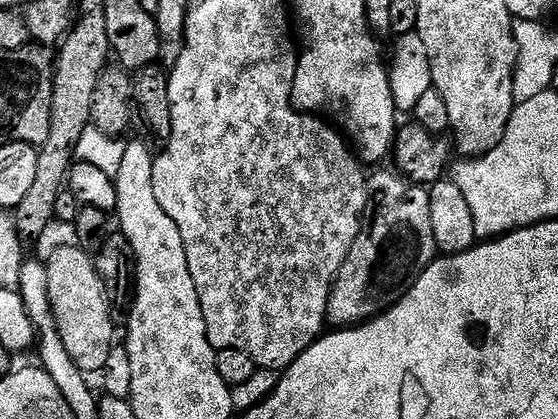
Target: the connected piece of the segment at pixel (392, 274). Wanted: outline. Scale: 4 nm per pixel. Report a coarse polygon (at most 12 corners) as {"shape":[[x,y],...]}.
{"shape":[[368,178],[330,326],[372,321],[438,256],[429,189]]}

